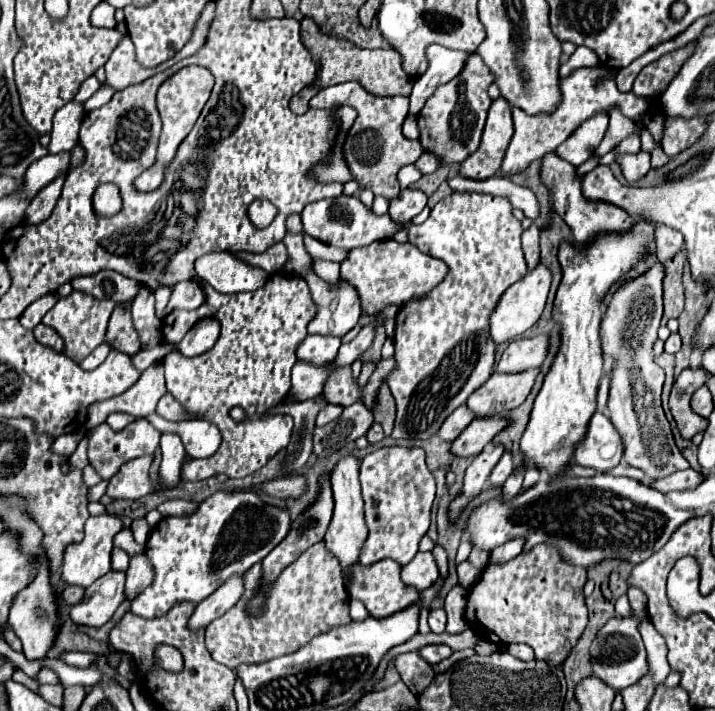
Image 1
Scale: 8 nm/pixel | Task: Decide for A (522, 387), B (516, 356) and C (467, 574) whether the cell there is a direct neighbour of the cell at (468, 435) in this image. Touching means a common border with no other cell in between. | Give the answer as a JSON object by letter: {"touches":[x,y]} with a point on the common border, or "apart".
{"A":{"touches":[489,416]},"B":"apart","C":"apart"}

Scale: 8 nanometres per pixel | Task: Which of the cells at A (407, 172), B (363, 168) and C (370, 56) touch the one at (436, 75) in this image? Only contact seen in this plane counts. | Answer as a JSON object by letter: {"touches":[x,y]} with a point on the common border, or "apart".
{"A":"apart","B":{"touches":[409,104]},"C":{"touches":[412,86]}}

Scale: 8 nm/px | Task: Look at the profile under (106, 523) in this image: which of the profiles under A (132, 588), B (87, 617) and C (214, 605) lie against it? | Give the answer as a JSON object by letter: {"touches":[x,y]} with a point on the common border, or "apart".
{"A":"apart","B":{"touches":[98,578]},"C":"apart"}

